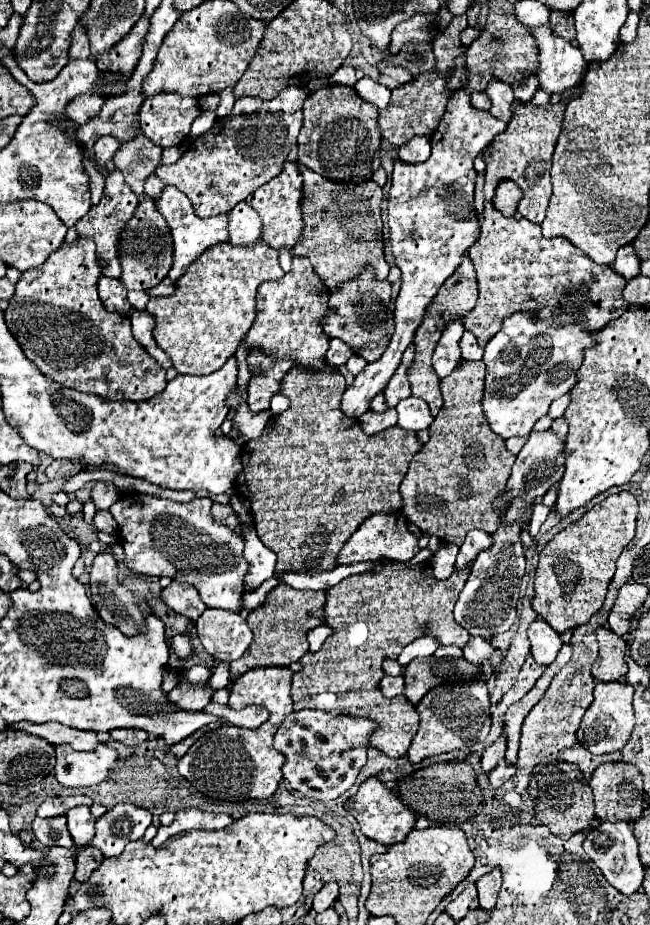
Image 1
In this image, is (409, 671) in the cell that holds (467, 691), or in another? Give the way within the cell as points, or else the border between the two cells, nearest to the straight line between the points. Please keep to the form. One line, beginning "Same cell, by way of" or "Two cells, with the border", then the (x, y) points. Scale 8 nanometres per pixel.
Two cells, with the border (423, 697), (425, 693), (429, 692), (429, 689), (435, 688), (438, 684), (443, 684), (445, 681), (468, 681), (473, 680), (473, 677), (481, 677)

